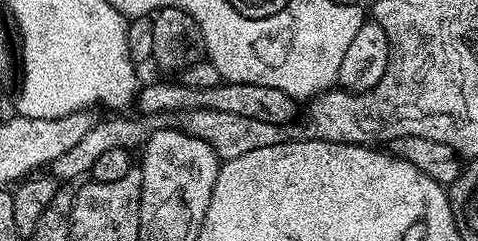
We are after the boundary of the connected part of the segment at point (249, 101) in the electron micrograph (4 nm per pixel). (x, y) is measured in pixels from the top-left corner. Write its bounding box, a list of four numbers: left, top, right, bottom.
[135,80,299,124]

